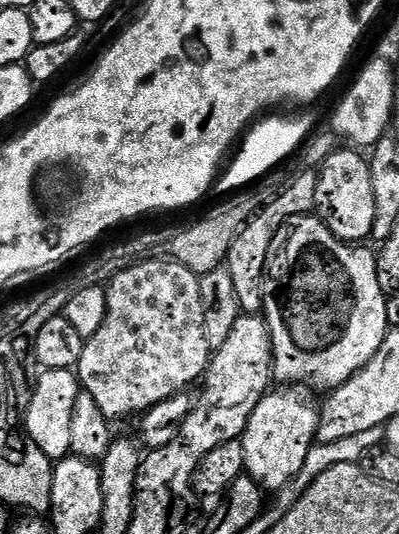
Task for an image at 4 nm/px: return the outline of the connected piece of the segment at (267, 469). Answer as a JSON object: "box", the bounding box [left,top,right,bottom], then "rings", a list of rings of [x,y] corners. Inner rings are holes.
{"box":[240,391,320,491],"rings":[[[271,391],[260,399],[240,438],[245,472],[266,491],[277,491],[300,474],[300,469],[304,467],[304,461],[310,449],[315,446],[318,436],[320,413],[316,405],[302,393],[282,392],[286,393]]]}

